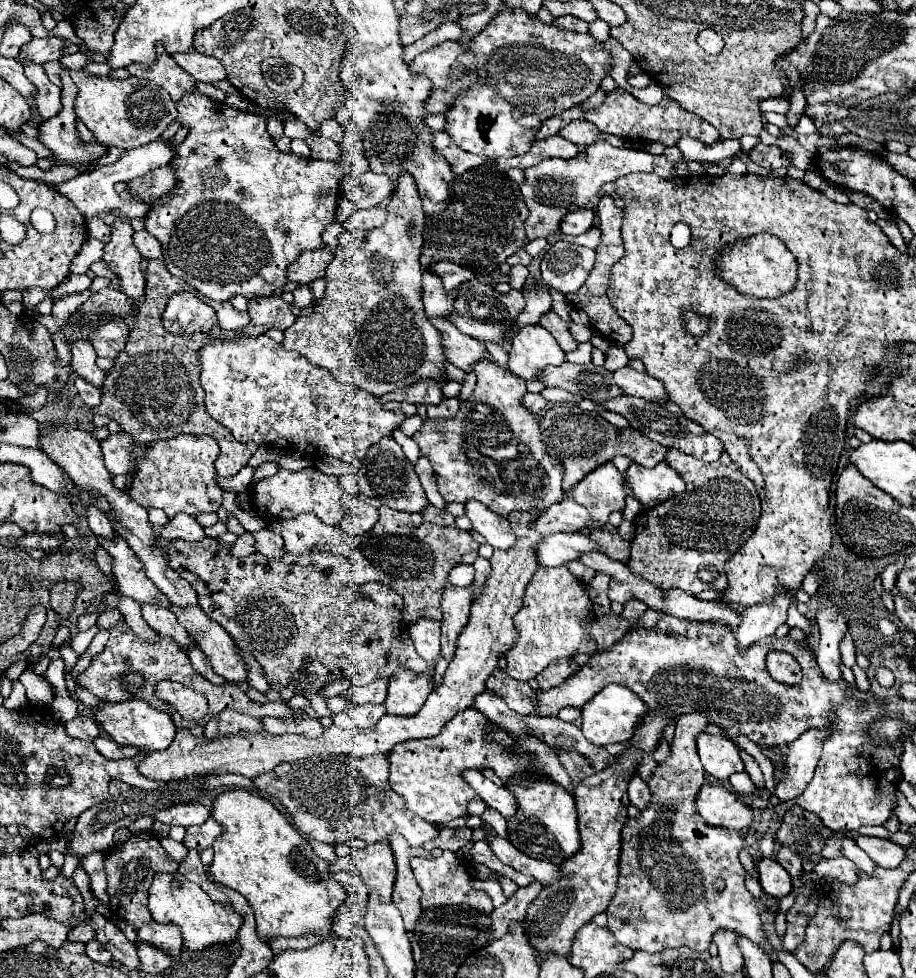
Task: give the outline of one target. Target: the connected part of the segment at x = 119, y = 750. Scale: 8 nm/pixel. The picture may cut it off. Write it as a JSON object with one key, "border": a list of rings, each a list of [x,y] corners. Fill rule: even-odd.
{"border":[[[98,736],[98,738],[94,740],[94,746],[96,746],[96,750],[98,750],[102,756],[106,756],[106,758],[132,758],[132,756],[136,756],[136,752],[138,752],[138,748],[120,746],[120,744],[116,744],[114,740],[104,738],[104,736]]]}

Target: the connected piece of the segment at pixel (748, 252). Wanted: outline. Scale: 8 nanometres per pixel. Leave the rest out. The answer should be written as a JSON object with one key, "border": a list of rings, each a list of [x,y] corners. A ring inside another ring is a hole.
{"border":[[[758,234],[752,238],[738,240],[736,244],[730,244],[718,258],[718,264],[720,264],[720,276],[730,286],[734,286],[742,294],[758,298],[778,298],[790,292],[798,276],[796,258],[776,236],[770,234]]]}

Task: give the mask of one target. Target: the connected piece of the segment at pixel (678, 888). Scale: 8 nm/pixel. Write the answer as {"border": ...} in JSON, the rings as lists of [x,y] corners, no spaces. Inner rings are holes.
{"border":[[[702,712],[684,714],[676,720],[676,734],[670,744],[670,758],[660,762],[654,774],[648,780],[648,788],[652,792],[652,800],[648,808],[644,808],[638,818],[628,818],[622,828],[622,848],[620,848],[620,878],[614,898],[606,910],[608,928],[616,936],[616,940],[632,950],[660,952],[664,948],[692,948],[698,952],[708,950],[712,936],[716,930],[726,928],[734,930],[762,948],[770,948],[766,944],[766,936],[762,932],[760,910],[752,894],[744,888],[746,870],[738,860],[738,852],[742,850],[742,834],[730,828],[714,828],[704,822],[704,818],[696,812],[696,796],[704,786],[706,774],[700,764],[696,752],[696,736],[708,726],[708,718]],[[722,878],[726,888],[718,892],[714,888],[714,880]]]}

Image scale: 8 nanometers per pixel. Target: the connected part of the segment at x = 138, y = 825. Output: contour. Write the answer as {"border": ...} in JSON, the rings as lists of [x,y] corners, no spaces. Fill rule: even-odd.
{"border":[[[142,816],[142,818],[138,818],[138,820],[135,820],[130,824],[130,831],[133,831],[133,834],[150,832],[152,824],[154,824],[154,818],[150,818],[150,816]]]}

